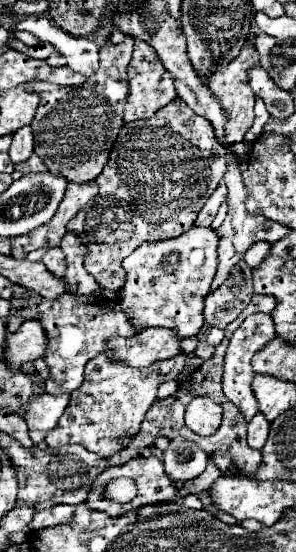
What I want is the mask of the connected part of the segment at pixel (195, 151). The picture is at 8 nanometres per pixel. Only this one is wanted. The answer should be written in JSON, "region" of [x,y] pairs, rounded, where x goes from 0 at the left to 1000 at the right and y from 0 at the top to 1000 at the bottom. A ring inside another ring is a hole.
{"region":[[[598,176],[510,216],[422,223],[355,306],[321,324],[334,353],[226,408],[301,447],[287,487],[348,524],[402,527],[422,509],[409,473],[483,437],[551,437],[625,422],[753,324],[753,313],[753,263],[740,263],[713,223],[645,205],[618,179]],[[483,230],[524,237],[483,237]]]}

